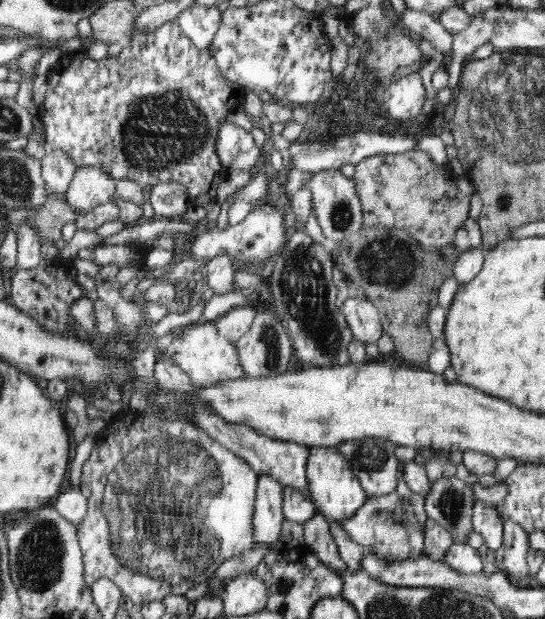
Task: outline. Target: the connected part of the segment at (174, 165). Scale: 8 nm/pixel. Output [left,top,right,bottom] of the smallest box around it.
[37,19,241,207]

